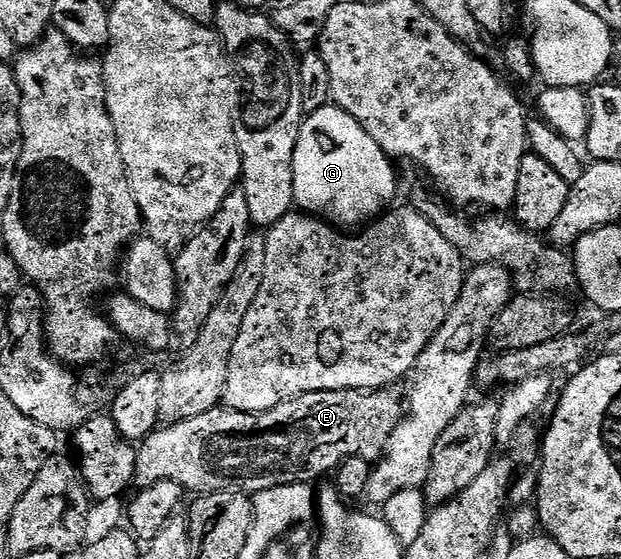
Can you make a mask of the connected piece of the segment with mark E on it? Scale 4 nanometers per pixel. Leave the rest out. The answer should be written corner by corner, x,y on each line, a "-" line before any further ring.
387,388
384,390
321,390
320,392
308,392
301,394
295,398
289,398
286,402
276,404
276,408
265,410
264,412
256,412
249,414
248,412
240,412
239,410
228,410
219,408
209,410
200,416
192,416
185,418
179,422
172,422
163,425
157,430
153,430
150,435
142,439
137,447
138,455
136,456
136,470
134,472
134,483
138,490
148,488
152,484
156,484
160,480
172,480
176,484
180,484
183,491
189,492
191,495
201,496
211,494
212,492
220,492
221,490
239,490
241,494
255,495
264,492
268,488
276,488
284,484
296,484
297,482
317,483
317,478
322,478
326,473
337,471
344,460
349,458
363,458
371,464
377,463
385,454
390,437
404,417
404,394
398,391
398,388

